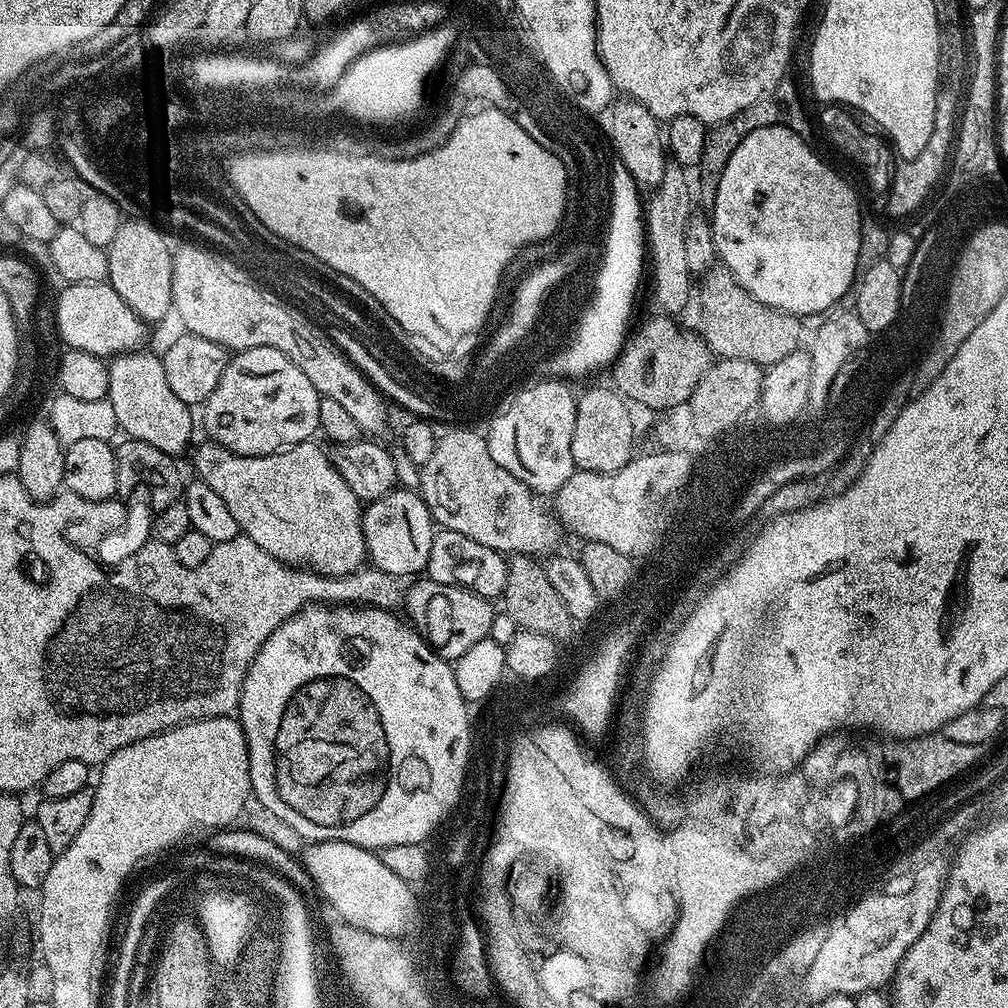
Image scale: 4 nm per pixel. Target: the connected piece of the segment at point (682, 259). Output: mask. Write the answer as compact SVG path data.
M672 162L665 167L662 174L662 182L647 197L646 207L643 209L644 227L646 229L646 252L650 257L650 272L652 268L652 292L656 295L656 304L661 313L677 314L688 304L688 287L692 280L688 277L690 265L686 262L686 222L691 218L694 211L694 192L688 189L689 173L681 168L679 164Z

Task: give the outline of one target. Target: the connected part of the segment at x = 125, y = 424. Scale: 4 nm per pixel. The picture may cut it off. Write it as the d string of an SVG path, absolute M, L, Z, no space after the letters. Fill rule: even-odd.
M144 351L122 352L111 357L108 364L110 386L106 404L112 407L112 416L116 419L117 426L124 431L125 437L150 442L150 446L158 446L158 450L166 455L180 458L184 451L189 451L193 443L193 409L184 404L182 398L174 394L174 390L170 390L170 382L166 382L163 359L157 353L155 356L152 352Z

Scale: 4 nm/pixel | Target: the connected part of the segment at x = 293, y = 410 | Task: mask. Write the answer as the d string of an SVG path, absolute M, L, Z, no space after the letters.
M258 346L250 350L242 350L231 357L228 369L218 378L214 390L202 405L204 411L204 428L208 431L209 441L226 446L239 456L268 456L291 448L293 444L303 444L317 435L318 406L320 395L314 386L310 386L310 378L282 354L282 350L274 350L270 346Z

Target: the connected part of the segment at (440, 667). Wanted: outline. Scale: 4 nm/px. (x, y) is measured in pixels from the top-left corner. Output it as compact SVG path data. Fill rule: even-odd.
M310 604L303 612L294 614L286 622L282 622L282 626L278 626L278 630L274 630L274 634L270 634L270 638L266 638L266 642L262 646L262 650L258 650L258 654L254 658L254 662L250 666L250 670L244 679L242 686L242 694L240 695L240 706L238 709L238 719L242 730L246 734L246 746L248 747L248 757L250 758L250 782L252 783L252 796L260 799L260 804L272 816L277 816L282 823L288 828L293 828L298 835L304 839L304 842L323 842L326 840L341 840L342 842L350 842L354 846L362 846L373 850L383 850L390 846L406 846L407 844L424 844L427 836L443 822L444 816L448 816L452 812L452 807L459 802L460 796L464 792L465 773L469 771L469 757L472 754L473 729L474 724L468 721L469 705L462 698L462 690L458 690L458 682L456 681L456 673L453 665L449 661L443 660L431 646L427 640L412 627L411 623L402 621L396 617L395 611L387 608L370 608L367 606L353 606L351 604Z

